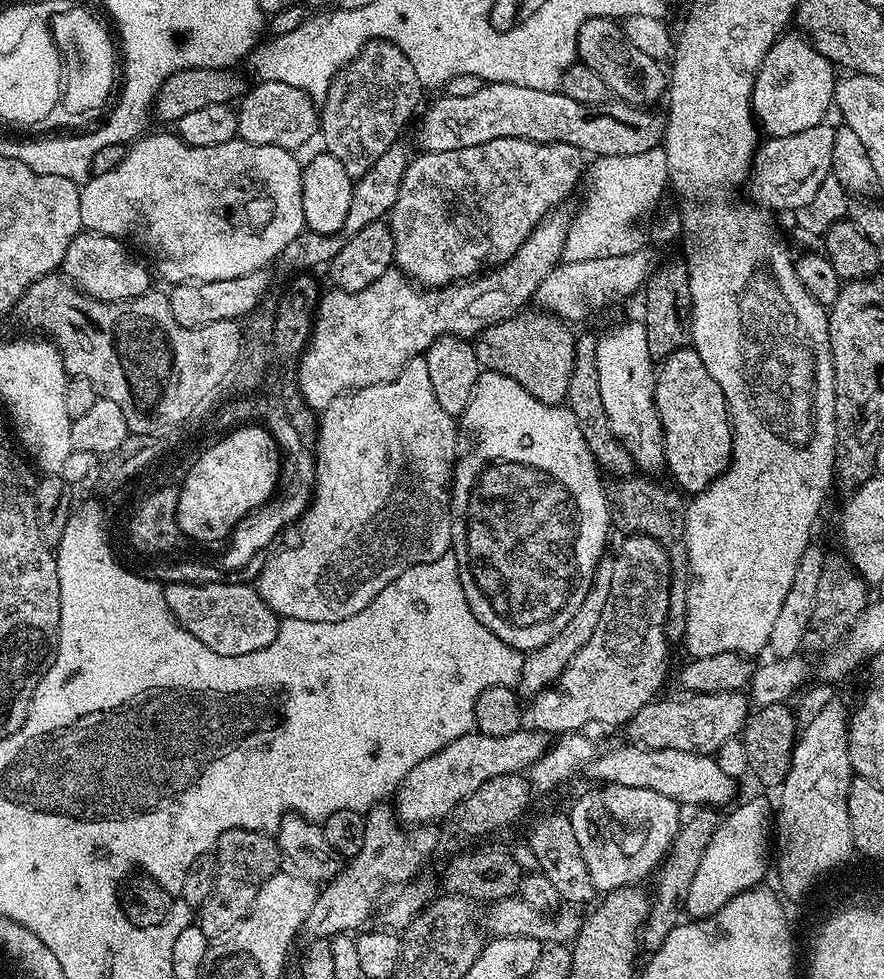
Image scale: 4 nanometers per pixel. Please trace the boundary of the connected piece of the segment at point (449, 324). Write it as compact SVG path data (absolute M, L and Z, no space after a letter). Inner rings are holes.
M561 206L545 216L512 260L479 276L473 276L471 280L461 280L444 288L421 290L403 272L389 270L357 293L325 291L321 295L320 306L316 309L312 335L308 338L308 347L300 358L298 369L299 390L309 407L313 410L323 410L330 406L330 402L355 389L390 382L404 369L406 362L410 362L416 356L423 356L425 350L438 338L475 338L481 330L491 324L515 316L527 305L524 304L527 300L531 301L535 297L539 283L546 278L546 274L550 274L562 260L566 234L573 218L573 213L567 212L566 208Z

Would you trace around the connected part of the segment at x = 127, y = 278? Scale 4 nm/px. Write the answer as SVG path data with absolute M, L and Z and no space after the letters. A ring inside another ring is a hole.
M81 230L70 242L64 255L62 272L65 277L81 292L93 296L95 300L129 300L138 298L143 292L153 287L154 276L136 260L128 257L125 241L112 236L103 236L97 232Z

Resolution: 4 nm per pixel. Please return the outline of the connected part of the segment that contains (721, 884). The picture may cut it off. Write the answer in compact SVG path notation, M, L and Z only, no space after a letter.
M756 796L745 804L737 803L731 809L728 817L721 819L716 826L716 832L710 838L706 850L702 854L702 862L698 862L698 874L694 874L694 882L690 882L690 890L686 894L682 908L689 917L699 918L717 912L722 906L740 892L757 887L764 876L764 871L770 868L770 829L774 824L774 808L768 805L764 796Z

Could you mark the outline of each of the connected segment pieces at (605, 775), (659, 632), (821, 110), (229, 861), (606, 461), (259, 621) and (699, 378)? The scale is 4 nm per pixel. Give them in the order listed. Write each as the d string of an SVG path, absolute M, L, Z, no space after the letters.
M623 743L597 758L596 776L600 779L597 781L654 790L658 794L666 794L666 798L675 800L681 806L731 805L737 799L737 781L724 774L712 756L700 756L686 750L642 748L639 744Z
M628 534L623 539L608 576L606 606L602 606L602 618L598 618L594 634L590 634L590 640L580 647L574 658L570 658L559 678L533 699L536 701L532 704L531 727L537 732L576 734L587 724L627 725L642 706L657 699L659 692L656 691L664 684L670 647L665 625L672 589L672 563L668 560L668 550L654 538Z
M781 35L780 39L775 40L770 46L770 50L758 70L752 91L752 114L756 118L757 125L769 137L799 134L802 130L825 123L827 116L824 115L827 114L828 108L830 112L836 95L837 69L822 54L818 54L816 47L809 44L803 35L788 35Z
M235 828L234 830L226 830L226 834L222 834L218 838L214 849L216 858L216 881L214 882L214 890L210 894L210 898L206 898L206 902L198 909L198 927L202 930L202 934L208 936L209 941L216 942L221 938L233 932L234 929L241 924L248 916L252 903L258 898L258 890L262 890L262 886L275 872L281 871L282 857L280 855L280 847L277 846L275 839L269 833L255 832L254 830L246 830L245 828Z
M576 336L576 353L574 366L570 370L570 386L566 386L566 407L578 421L578 430L582 430L582 438L586 438L586 446L596 460L596 467L609 472L609 477L627 476L633 471L632 456L626 446L612 433L610 418L606 418L606 406L602 406L602 386L598 386L598 362L596 361L597 337Z
M251 583L164 584L163 589L166 606L176 621L194 634L194 638L210 646L214 654L254 654L254 650L270 646L280 629L281 617L268 608L268 603Z
M685 346L674 350L674 354L670 354L666 359L659 361L658 367L655 369L656 374L656 413L660 419L662 434L664 435L664 463L666 472L669 472L676 481L675 487L684 494L695 494L706 486L714 483L722 473L728 469L728 461L732 459L732 422L728 418L728 403L722 394L722 386L718 386L718 382L714 382L714 378L710 378L710 370L706 370L706 362L702 362L702 358L698 358L696 349L691 346Z

